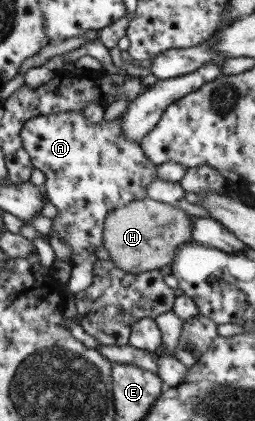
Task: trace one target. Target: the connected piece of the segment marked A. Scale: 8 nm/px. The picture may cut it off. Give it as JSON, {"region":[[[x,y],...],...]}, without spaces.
{"region":[[[71,110],[33,117],[23,124],[20,132],[23,150],[30,156],[34,169],[39,169],[47,178],[43,188],[47,201],[59,212],[52,219],[51,231],[55,231],[59,239],[65,239],[65,243],[71,247],[69,263],[73,270],[66,286],[73,295],[87,289],[93,282],[93,269],[98,260],[95,251],[103,245],[104,221],[107,215],[116,208],[146,198],[147,186],[158,179],[156,166],[147,160],[140,143],[124,137],[121,117],[123,113],[113,121],[103,118],[99,124],[89,124],[83,110]]]}

